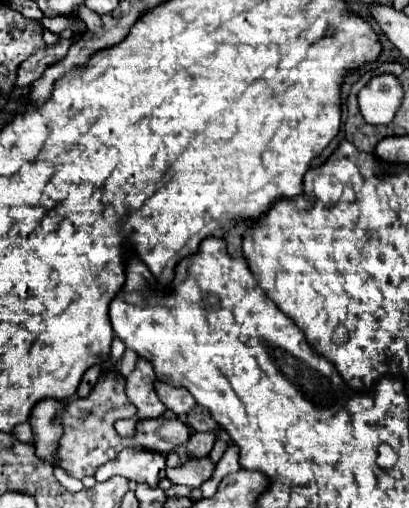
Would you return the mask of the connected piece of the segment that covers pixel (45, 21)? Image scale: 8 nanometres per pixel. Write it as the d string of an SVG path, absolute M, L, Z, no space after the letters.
M61 16L44 17L40 22L42 27L50 30L53 33L59 34L64 29L76 30L75 23L72 19L67 19Z

